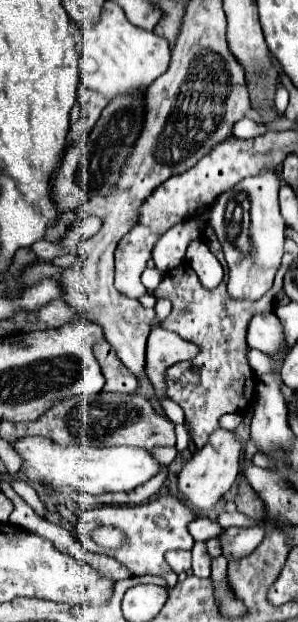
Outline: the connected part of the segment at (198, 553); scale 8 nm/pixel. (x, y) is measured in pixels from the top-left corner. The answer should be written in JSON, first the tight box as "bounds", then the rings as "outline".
{"bounds":[192,542,210,578],"outline":[[[196,542],[192,548],[192,572],[198,578],[210,576],[210,556],[206,554],[206,544]]]}

